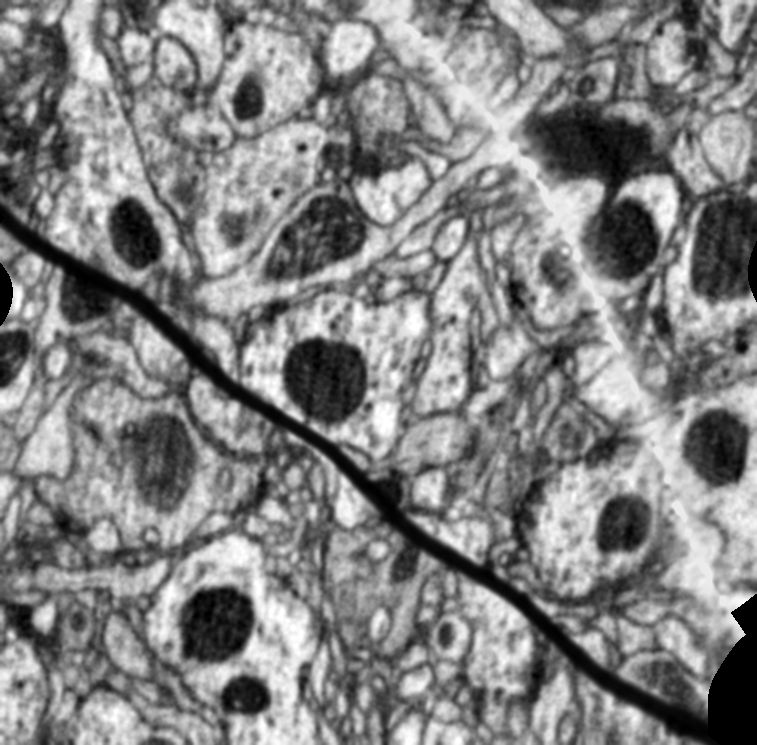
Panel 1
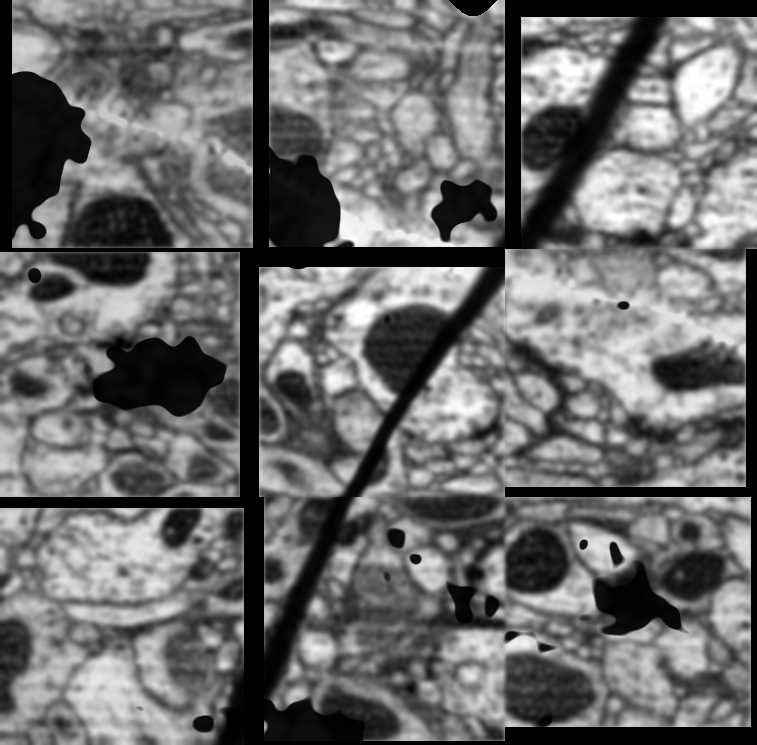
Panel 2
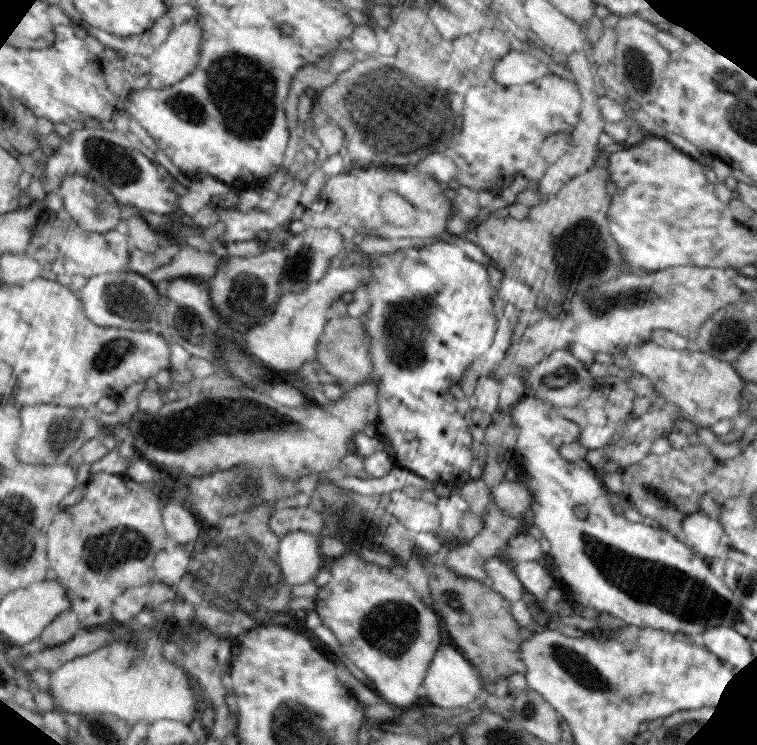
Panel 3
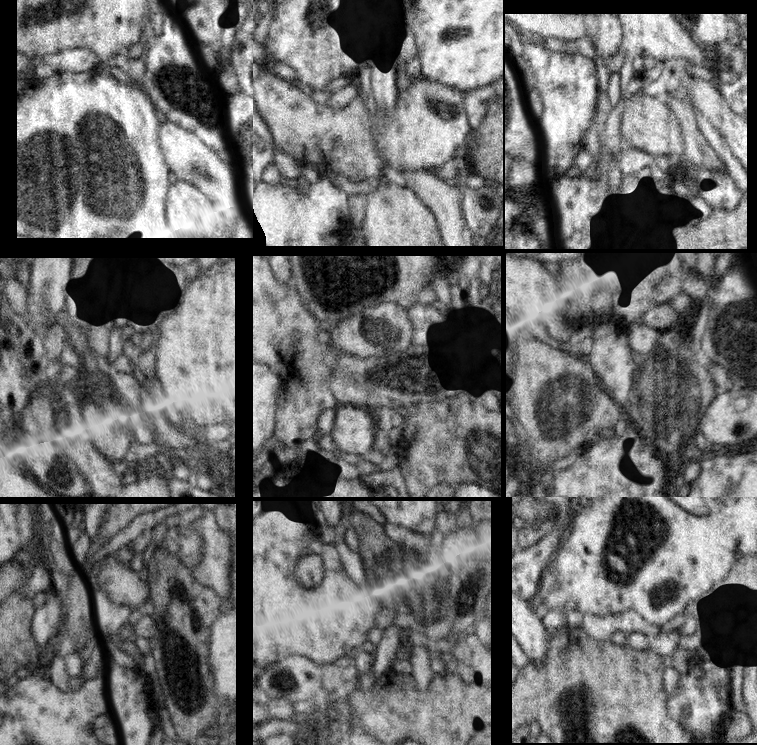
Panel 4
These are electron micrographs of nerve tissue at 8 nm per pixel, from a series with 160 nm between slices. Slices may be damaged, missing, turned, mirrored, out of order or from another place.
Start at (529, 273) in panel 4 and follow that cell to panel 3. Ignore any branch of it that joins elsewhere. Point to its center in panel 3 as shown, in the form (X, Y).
(23, 616)

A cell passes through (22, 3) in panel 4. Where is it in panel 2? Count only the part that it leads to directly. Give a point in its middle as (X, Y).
(24, 658)

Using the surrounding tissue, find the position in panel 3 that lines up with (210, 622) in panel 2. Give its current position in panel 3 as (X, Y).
(92, 439)

